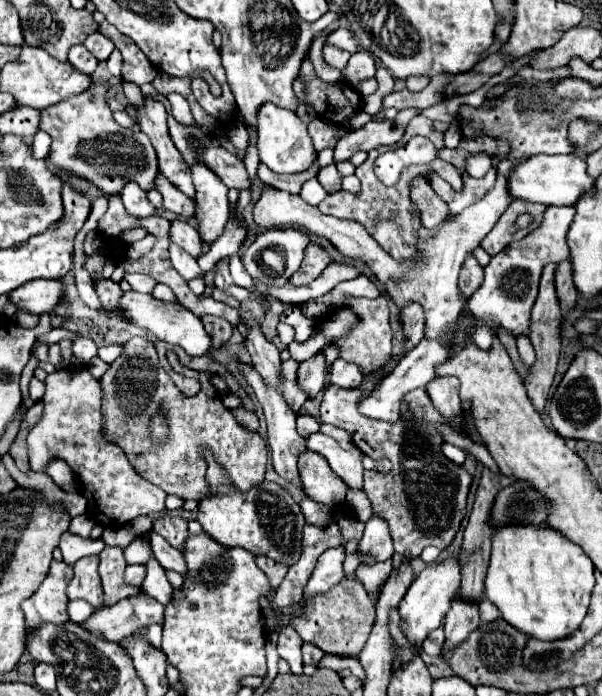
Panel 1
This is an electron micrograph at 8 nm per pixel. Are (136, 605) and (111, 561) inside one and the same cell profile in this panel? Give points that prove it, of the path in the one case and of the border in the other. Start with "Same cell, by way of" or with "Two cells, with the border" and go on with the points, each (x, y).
Two cells, with the border (106, 606), (114, 606), (115, 604), (117, 604), (117, 602), (120, 602), (121, 600), (128, 598), (129, 596), (137, 595), (137, 592), (140, 589)

